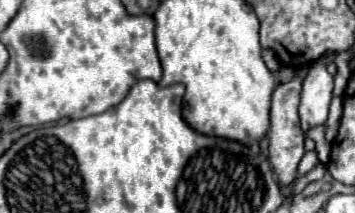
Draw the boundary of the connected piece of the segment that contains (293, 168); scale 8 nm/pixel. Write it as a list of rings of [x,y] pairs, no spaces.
[[[308,67],[296,69],[296,77],[286,83],[286,85],[278,85],[272,93],[272,111],[270,111],[270,131],[268,131],[268,139],[270,139],[270,163],[272,169],[280,181],[282,187],[288,187],[294,183],[294,179],[298,177],[298,163],[305,154],[304,149],[304,131],[300,129],[300,119],[298,119],[298,103],[300,103],[300,91],[302,91],[302,79],[306,77]]]

